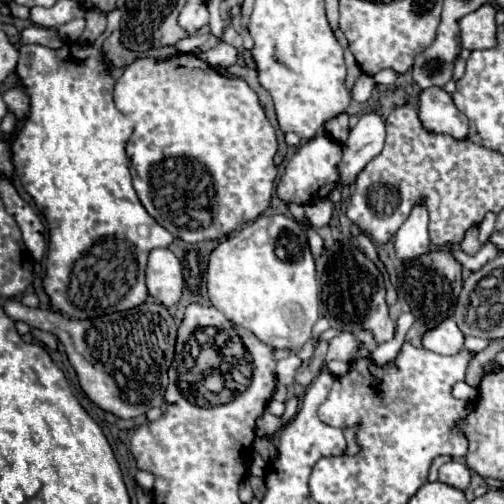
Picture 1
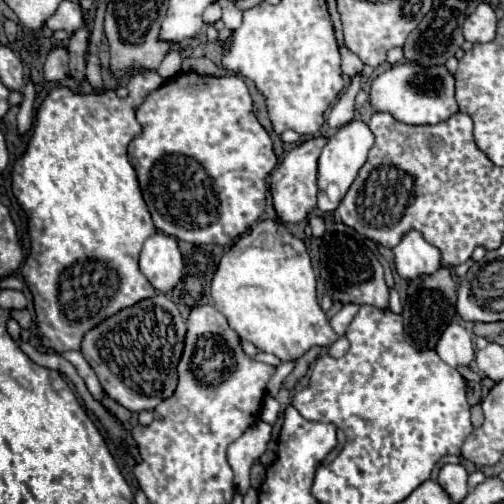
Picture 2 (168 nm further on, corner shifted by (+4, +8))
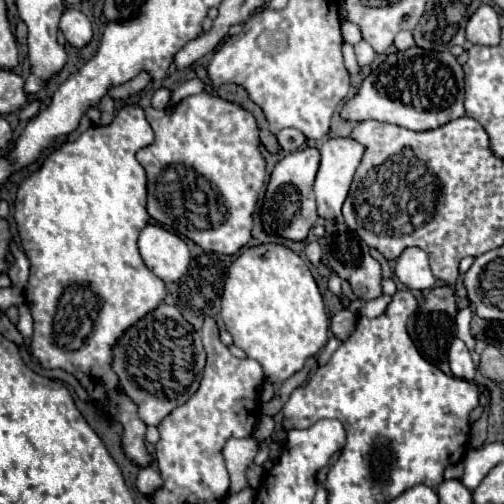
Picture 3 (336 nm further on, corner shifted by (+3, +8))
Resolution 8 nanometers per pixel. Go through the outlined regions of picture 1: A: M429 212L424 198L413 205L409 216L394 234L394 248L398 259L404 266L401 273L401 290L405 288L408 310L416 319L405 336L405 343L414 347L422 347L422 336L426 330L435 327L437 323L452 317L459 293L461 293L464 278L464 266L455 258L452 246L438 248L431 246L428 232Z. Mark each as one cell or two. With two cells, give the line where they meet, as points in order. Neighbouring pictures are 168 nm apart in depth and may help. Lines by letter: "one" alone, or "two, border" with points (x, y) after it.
A: two, border (431, 246), (426, 252), (402, 262)

